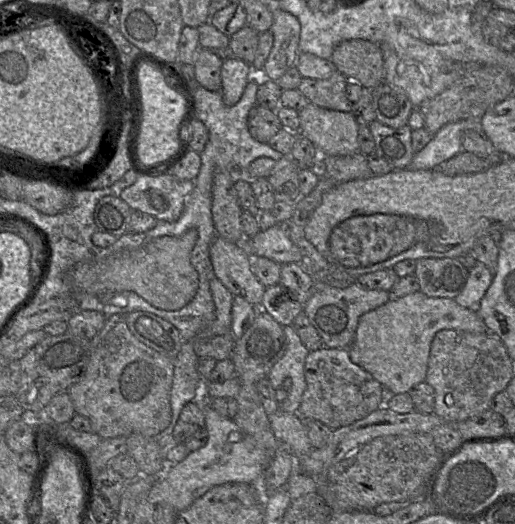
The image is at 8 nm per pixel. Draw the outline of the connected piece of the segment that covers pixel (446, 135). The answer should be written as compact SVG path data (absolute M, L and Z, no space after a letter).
M466 119L444 125L424 149L415 153L407 169L438 169L445 161L463 151L462 137L468 130L483 134L480 119Z

